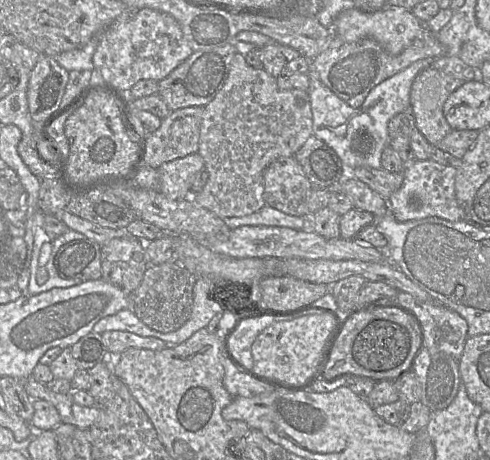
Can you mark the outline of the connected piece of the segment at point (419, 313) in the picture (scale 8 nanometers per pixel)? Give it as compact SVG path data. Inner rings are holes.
M403 291L398 292L396 303L418 320L422 331L423 347L431 353L445 353L456 360L460 359L468 338L468 325L457 312L436 301L420 302L409 293Z

